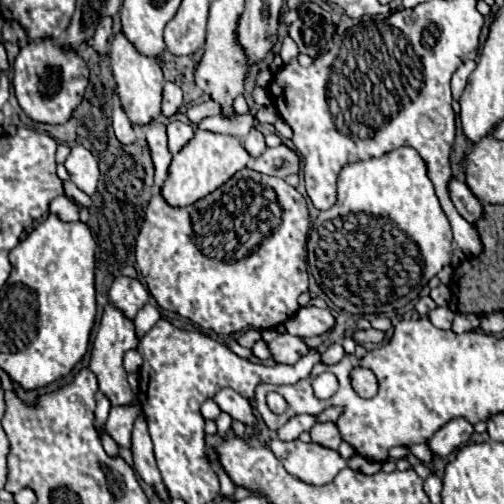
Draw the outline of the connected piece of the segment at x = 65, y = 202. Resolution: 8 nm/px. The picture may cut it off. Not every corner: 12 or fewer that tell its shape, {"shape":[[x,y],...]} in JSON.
{"shape":[[66,196],[50,202],[50,210],[62,220],[78,220],[78,206]]}

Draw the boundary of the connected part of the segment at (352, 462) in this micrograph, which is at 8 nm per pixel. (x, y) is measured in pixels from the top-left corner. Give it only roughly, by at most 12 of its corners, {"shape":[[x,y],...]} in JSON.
{"shape":[[276,440],[278,460],[308,484],[328,484],[342,468],[376,474],[382,462],[352,458],[314,442]]}

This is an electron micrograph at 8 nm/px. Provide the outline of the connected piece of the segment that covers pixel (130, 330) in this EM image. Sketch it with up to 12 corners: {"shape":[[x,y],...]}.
{"shape":[[112,304],[94,338],[90,370],[112,406],[130,404],[122,358],[138,346]]}

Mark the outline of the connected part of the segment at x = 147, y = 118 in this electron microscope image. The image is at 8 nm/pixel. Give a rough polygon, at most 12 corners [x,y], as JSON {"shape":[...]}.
{"shape":[[124,34],[110,42],[120,104],[134,128],[160,116],[162,70]]}

